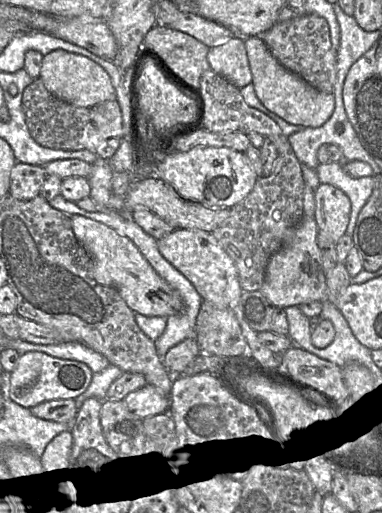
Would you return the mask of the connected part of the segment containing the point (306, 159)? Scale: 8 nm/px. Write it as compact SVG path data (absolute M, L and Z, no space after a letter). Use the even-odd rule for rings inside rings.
M339 78L335 82L332 92L335 99L335 108L331 117L320 127L304 128L288 137L289 143L301 163L311 169L316 169L320 164L317 152L324 144L334 144L333 131L336 135L336 125L351 126L347 118L342 95L343 85L339 84Z

